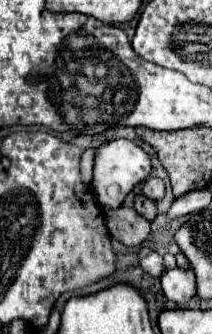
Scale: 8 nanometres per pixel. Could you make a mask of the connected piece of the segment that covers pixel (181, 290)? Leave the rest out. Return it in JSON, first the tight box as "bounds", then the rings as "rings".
{"bounds":[161,268,195,304],"rings":[[[173,268],[161,276],[161,290],[167,300],[185,304],[195,296],[195,276],[191,270]]]}

